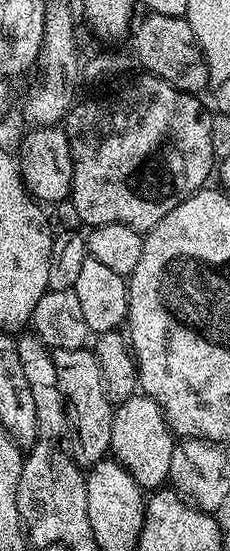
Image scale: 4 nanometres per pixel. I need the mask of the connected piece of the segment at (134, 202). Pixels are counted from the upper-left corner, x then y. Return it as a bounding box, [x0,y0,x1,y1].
[66,77,214,233]

